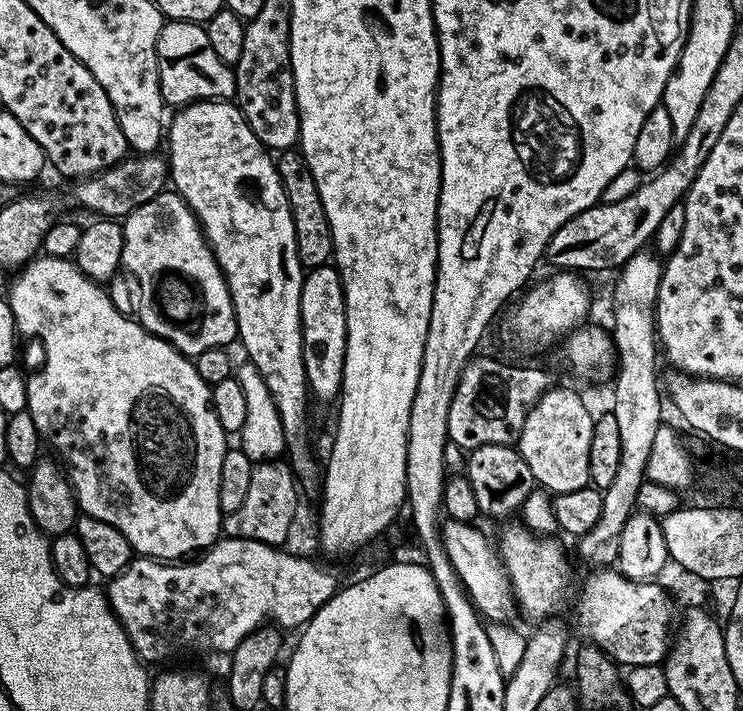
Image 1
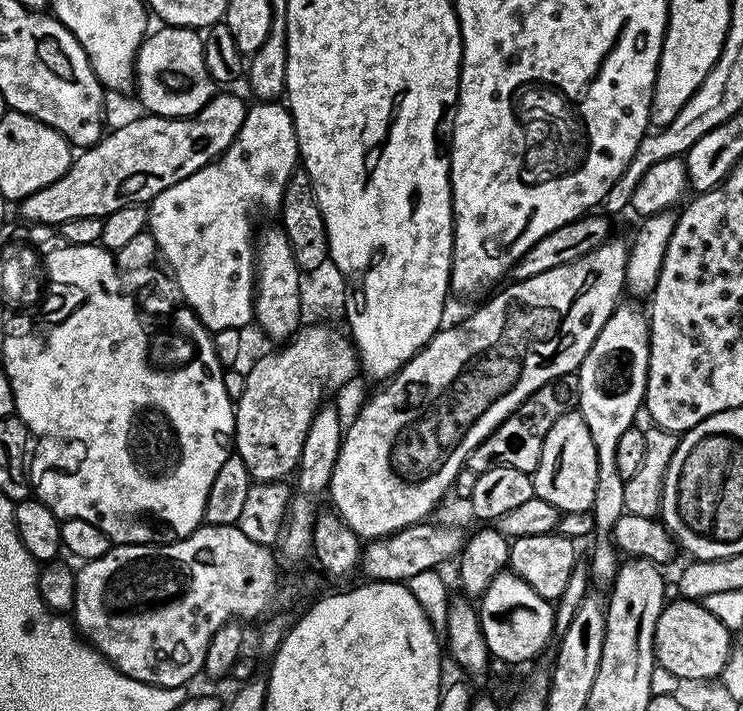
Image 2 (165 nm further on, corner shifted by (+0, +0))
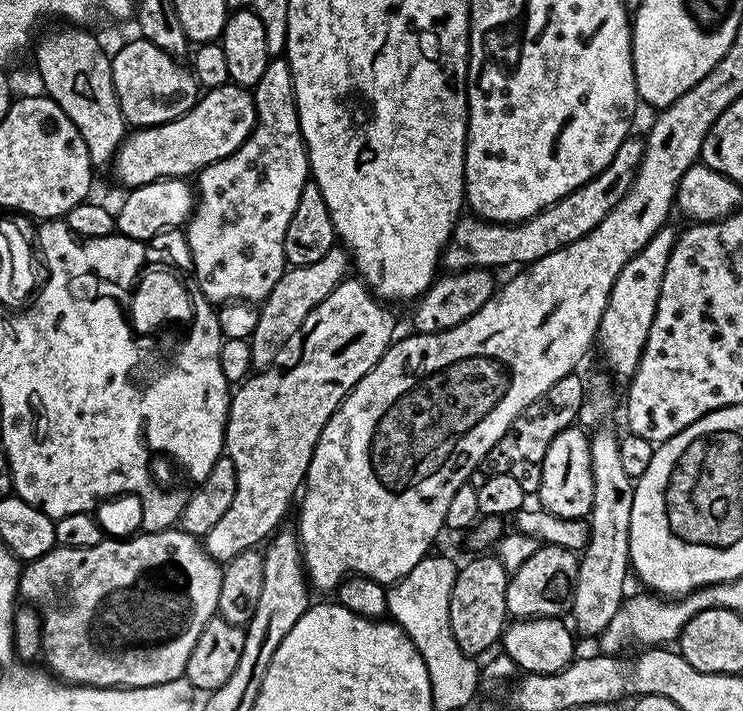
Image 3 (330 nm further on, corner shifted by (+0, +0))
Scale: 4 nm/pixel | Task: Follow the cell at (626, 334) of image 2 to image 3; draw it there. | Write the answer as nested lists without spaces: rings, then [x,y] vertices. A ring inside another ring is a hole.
[[[672,226],[660,228],[658,234],[654,234],[654,238],[650,238],[650,242],[646,242],[646,246],[642,246],[642,250],[638,250],[638,254],[634,254],[626,266],[622,266],[610,290],[608,305],[602,314],[598,344],[604,347],[604,360],[609,368],[607,371],[613,377],[631,378],[636,372],[646,338],[650,334],[650,326],[654,322],[654,314],[658,310],[658,294],[662,290],[666,262],[670,262],[677,235],[677,229],[672,229]]]

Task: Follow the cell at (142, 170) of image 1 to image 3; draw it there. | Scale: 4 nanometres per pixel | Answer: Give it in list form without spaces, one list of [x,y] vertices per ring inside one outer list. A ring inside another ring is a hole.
[[[231,82],[207,89],[186,113],[165,124],[129,131],[114,159],[116,176],[131,190],[155,180],[188,178],[201,168],[226,159],[256,126],[256,107],[251,91]]]

